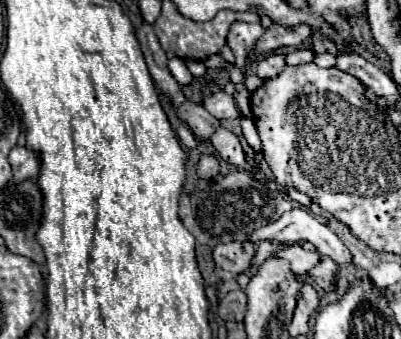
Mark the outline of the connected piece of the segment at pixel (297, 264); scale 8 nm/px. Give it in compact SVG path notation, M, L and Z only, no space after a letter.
M289 245L285 249L275 251L273 255L289 261L289 265L291 265L295 275L305 275L319 261L319 253L317 251L305 251L301 245Z

